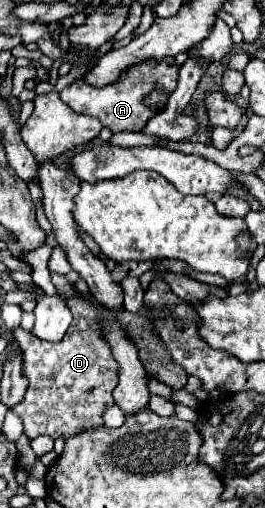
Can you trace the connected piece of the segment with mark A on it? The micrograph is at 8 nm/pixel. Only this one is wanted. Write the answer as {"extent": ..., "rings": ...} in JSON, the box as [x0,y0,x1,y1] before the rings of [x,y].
{"extent":[60,57,178,133],"rings":[[[164,57],[164,59],[150,59],[150,61],[140,61],[136,65],[130,65],[126,69],[126,73],[122,77],[118,77],[118,81],[104,85],[104,87],[92,87],[84,81],[84,75],[80,75],[68,89],[64,89],[60,93],[60,99],[74,109],[74,113],[80,115],[92,115],[98,117],[102,127],[108,127],[112,133],[118,131],[134,131],[140,133],[144,129],[144,125],[156,117],[156,113],[160,113],[162,109],[156,109],[154,105],[146,105],[144,101],[148,99],[148,93],[152,93],[152,89],[160,89],[164,93],[172,93],[176,89],[176,81],[178,81],[178,65],[174,61],[174,57]]]}

